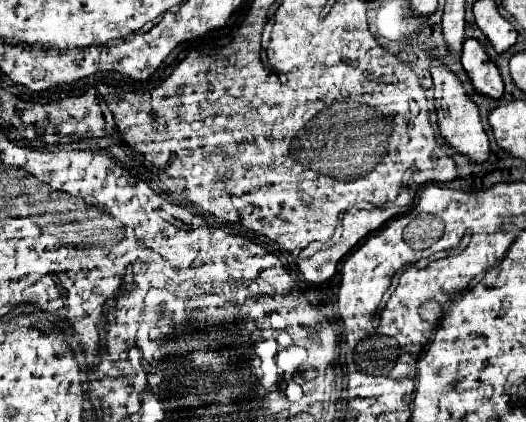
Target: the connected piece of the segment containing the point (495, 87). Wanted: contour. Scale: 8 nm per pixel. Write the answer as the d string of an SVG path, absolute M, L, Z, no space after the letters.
M476 39L464 41L464 51L462 51L460 63L462 63L464 71L468 73L468 79L476 93L490 97L490 99L500 99L504 95L504 83L502 83L500 71L488 59L480 41L476 41Z

